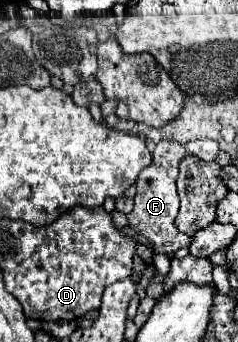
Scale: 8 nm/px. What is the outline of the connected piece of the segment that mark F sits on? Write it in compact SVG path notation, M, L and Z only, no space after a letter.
M199 139L199 141L187 141L187 143L179 143L179 141L159 141L153 147L153 163L143 169L137 177L137 195L135 195L135 209L127 215L129 217L129 225L133 229L137 229L139 235L151 239L153 249L157 253L175 253L181 247L189 247L191 237L181 233L173 221L177 217L179 211L179 195L175 195L175 181L177 181L177 173L179 173L179 163L183 157L193 155L201 161L213 161L219 153L219 143L211 141L211 139Z

